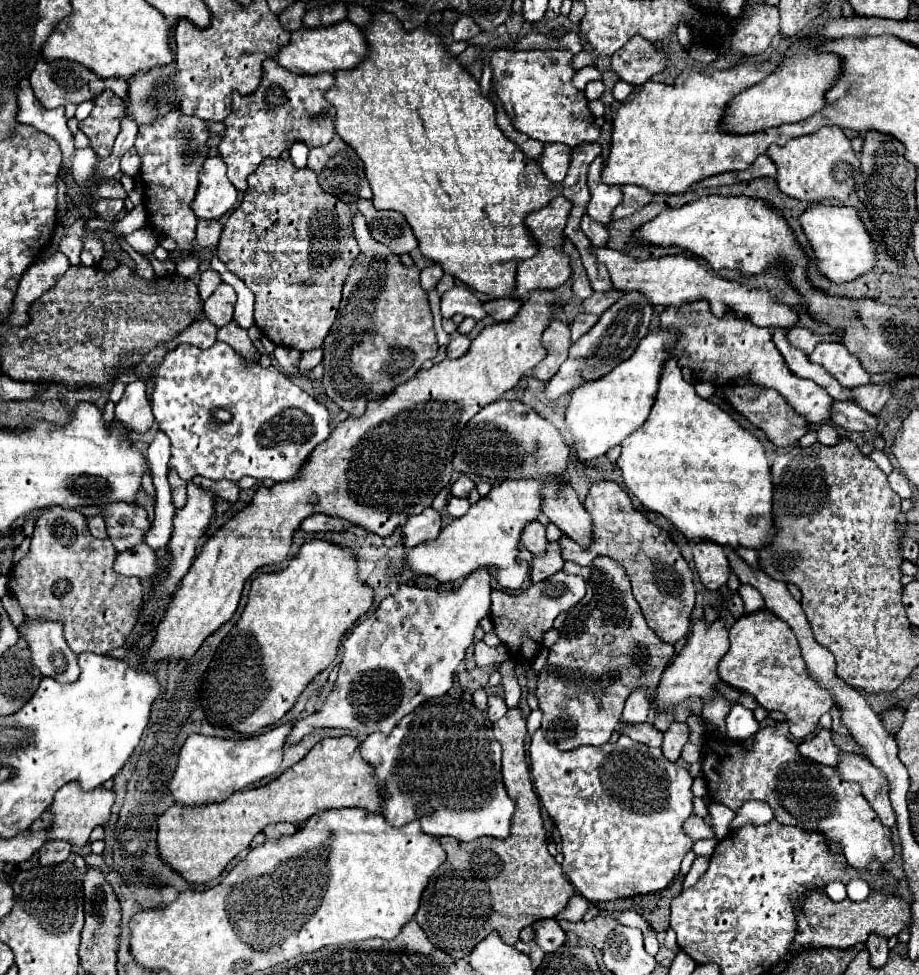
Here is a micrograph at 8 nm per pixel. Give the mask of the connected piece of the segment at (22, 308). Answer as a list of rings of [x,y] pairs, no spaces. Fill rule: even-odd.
[[[55,252],[43,262],[31,266],[19,282],[11,314],[7,318],[9,326],[23,326],[27,322],[27,308],[31,306],[31,302],[39,298],[45,290],[49,290],[67,272],[67,268],[69,258],[65,258],[65,254],[61,252]]]

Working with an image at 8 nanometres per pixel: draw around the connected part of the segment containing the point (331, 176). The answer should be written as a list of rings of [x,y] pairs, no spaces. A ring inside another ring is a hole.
[[[333,136],[333,140],[325,146],[319,146],[319,148],[313,148],[309,152],[309,160],[307,160],[307,168],[313,170],[319,178],[319,184],[325,192],[329,192],[331,196],[339,198],[341,202],[347,202],[351,206],[355,206],[359,200],[371,200],[373,198],[373,192],[371,192],[371,186],[365,178],[365,170],[363,170],[363,162],[359,160],[357,152],[347,144],[343,142],[339,136]]]

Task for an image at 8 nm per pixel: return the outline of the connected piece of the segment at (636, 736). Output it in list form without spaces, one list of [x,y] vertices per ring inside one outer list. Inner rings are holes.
[[[621,722],[619,734],[629,736],[631,740],[637,740],[647,746],[661,746],[661,740],[663,740],[663,732],[659,732],[653,724],[647,724],[647,722],[643,722],[643,726],[627,726],[627,722]]]

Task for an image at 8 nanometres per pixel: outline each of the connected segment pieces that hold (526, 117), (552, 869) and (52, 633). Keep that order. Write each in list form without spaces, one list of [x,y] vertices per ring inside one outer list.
[[[497,48],[489,50],[487,58],[493,70],[493,86],[495,94],[499,96],[511,124],[527,134],[529,138],[535,138],[539,142],[561,142],[571,148],[579,146],[581,142],[595,142],[599,138],[599,128],[593,124],[593,116],[587,110],[587,100],[581,90],[571,86],[571,76],[575,74],[571,66],[571,52],[567,50],[525,50],[525,52],[513,52],[507,48]]]
[[[519,708],[507,710],[507,714],[493,724],[493,732],[499,744],[503,746],[503,784],[509,798],[515,800],[515,806],[517,806],[511,818],[511,836],[507,836],[505,840],[477,838],[475,842],[437,838],[443,850],[447,852],[447,862],[443,862],[443,866],[435,870],[435,874],[431,876],[431,882],[427,884],[427,890],[423,890],[423,898],[415,914],[415,922],[419,922],[419,926],[431,940],[431,944],[435,944],[439,950],[455,958],[465,958],[475,948],[475,944],[483,940],[491,930],[497,930],[507,944],[515,944],[519,940],[519,932],[525,926],[531,926],[541,918],[555,918],[559,912],[565,910],[569,900],[575,896],[575,890],[567,880],[567,876],[563,874],[561,866],[547,852],[545,828],[541,824],[541,812],[539,812],[539,798],[533,792],[529,766],[525,758],[527,730],[525,730],[525,720],[521,716],[521,710]]]
[[[25,618],[21,636],[27,638],[31,658],[43,676],[51,676],[59,682],[79,678],[77,654],[67,646],[61,622]]]

